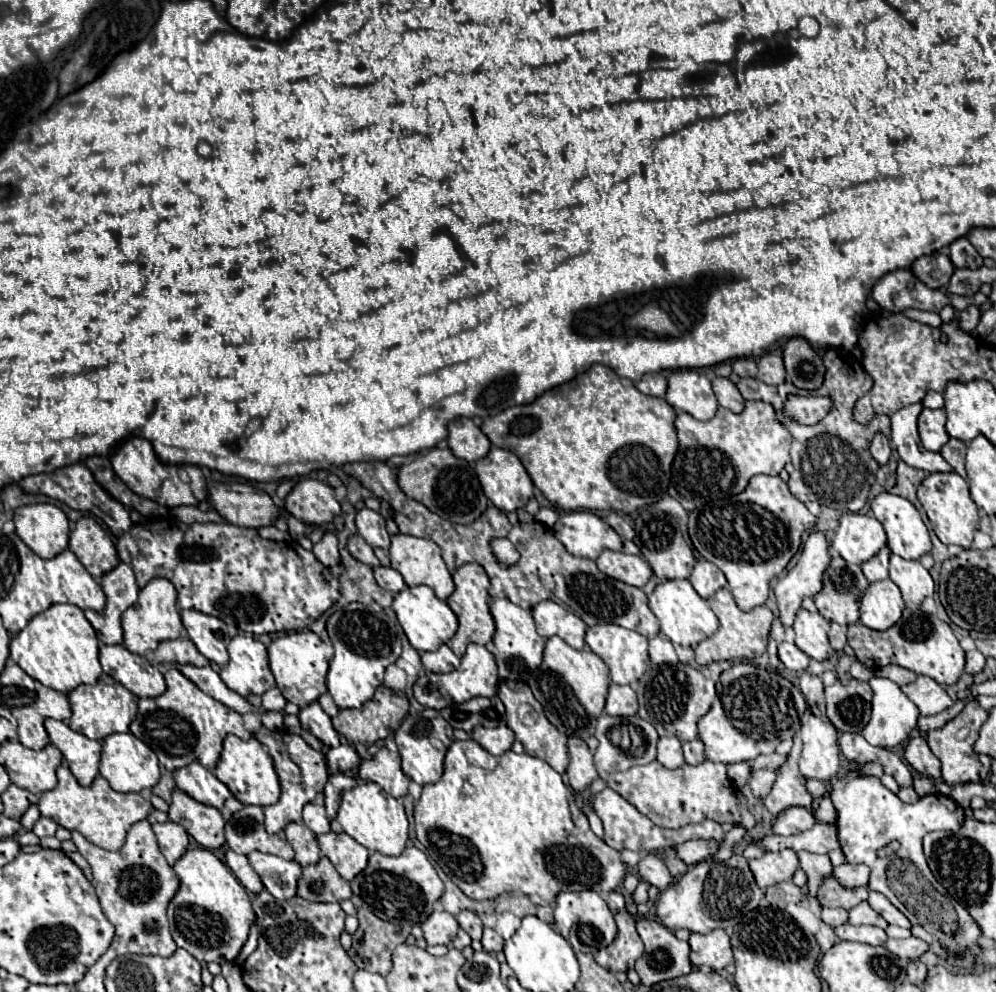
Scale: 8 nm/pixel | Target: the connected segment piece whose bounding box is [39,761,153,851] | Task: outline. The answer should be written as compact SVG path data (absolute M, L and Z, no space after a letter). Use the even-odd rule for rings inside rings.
M65 761L57 769L57 779L59 779L59 785L51 791L45 791L39 797L41 815L57 821L59 825L63 825L69 831L79 831L87 841L91 841L103 849L109 849L109 851L121 849L129 827L141 819L147 819L149 813L153 811L153 805L147 797L143 797L141 793L113 791L109 787L109 783L105 781L105 777L101 777L101 775L95 777L91 787L81 787L77 783L77 779L73 777L73 773L69 771L69 767L65 765Z

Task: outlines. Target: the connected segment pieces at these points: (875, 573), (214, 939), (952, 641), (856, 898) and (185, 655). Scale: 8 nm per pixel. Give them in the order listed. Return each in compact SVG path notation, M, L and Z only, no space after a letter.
M883 547L875 557L871 557L867 563L861 565L865 577L873 583L873 581L881 581L881 579L889 579L889 571L887 571L887 565L889 565L889 555L891 551L887 547Z
M203 847L189 849L173 865L173 869L181 881L179 891L167 909L173 941L177 947L187 949L197 961L215 961L219 965L233 961L247 941L251 923L255 919L245 887L223 861Z
M905 609L899 623L895 623L891 629L885 631L869 629L863 623L853 623L849 625L847 639L855 651L855 657L871 669L879 669L889 663L895 663L913 673L927 675L941 685L953 685L961 677L965 667L965 651L959 645L957 637L953 635L951 627L937 617L923 613L921 609L915 611Z
M827 875L827 879L817 889L817 901L821 903L821 907L841 907L849 911L851 907L855 907L865 899L867 899L867 887L857 889L843 887L833 875Z
M179 637L179 639L159 643L157 651L151 653L151 663L153 665L189 663L195 667L205 667L205 665L209 665L209 659L201 657L201 653L197 653L197 649L193 649L193 643L187 637Z

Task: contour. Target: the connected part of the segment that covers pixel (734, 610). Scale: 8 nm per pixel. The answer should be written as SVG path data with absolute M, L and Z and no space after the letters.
M719 589L709 599L709 605L719 619L719 629L695 647L695 661L699 665L709 665L715 661L725 661L725 659L753 659L767 651L767 637L769 637L773 613L765 605L755 607L751 611L741 611L735 605L729 589Z

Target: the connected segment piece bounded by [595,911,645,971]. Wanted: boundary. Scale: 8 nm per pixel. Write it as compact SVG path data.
M617 911L615 921L619 933L609 947L595 953L595 961L609 971L627 971L633 969L635 961L643 955L645 949L635 929L635 915L631 915L629 911Z

